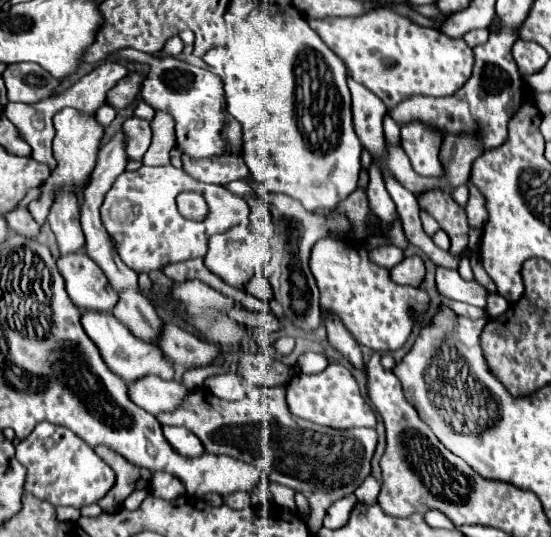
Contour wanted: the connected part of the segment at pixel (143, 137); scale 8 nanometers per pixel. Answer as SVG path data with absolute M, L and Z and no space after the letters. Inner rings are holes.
M130 117L128 121L124 121L122 129L126 133L128 159L140 161L144 157L144 153L148 151L148 145L152 141L150 121L144 121L144 119L138 119L138 117Z

